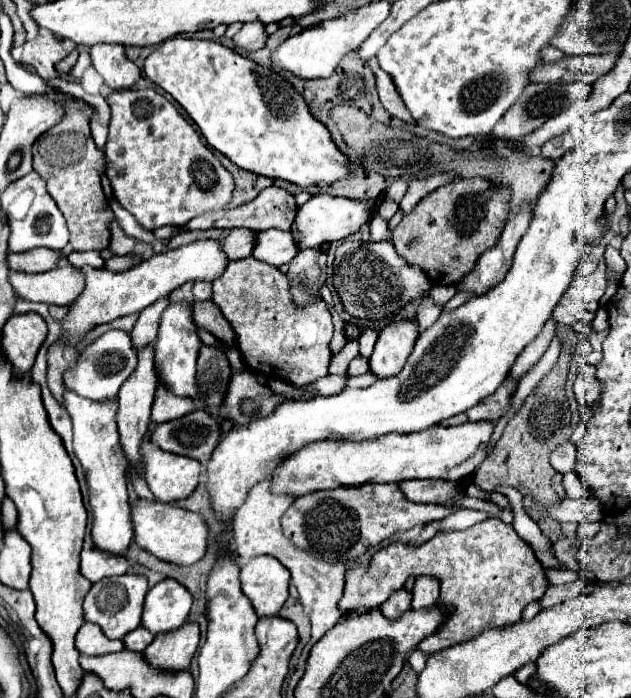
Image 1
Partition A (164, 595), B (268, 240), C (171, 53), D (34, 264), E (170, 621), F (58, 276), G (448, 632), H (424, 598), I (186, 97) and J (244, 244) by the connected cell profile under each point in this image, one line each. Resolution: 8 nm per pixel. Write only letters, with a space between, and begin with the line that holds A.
A E
B
C I
D
F
G
H
J

